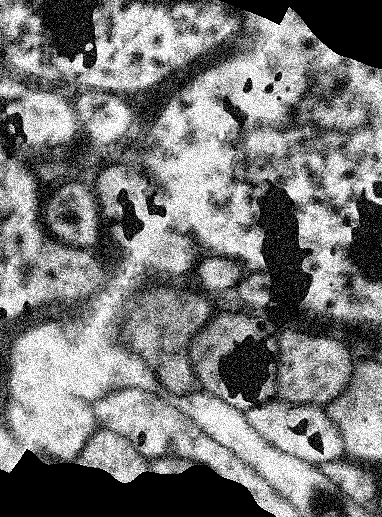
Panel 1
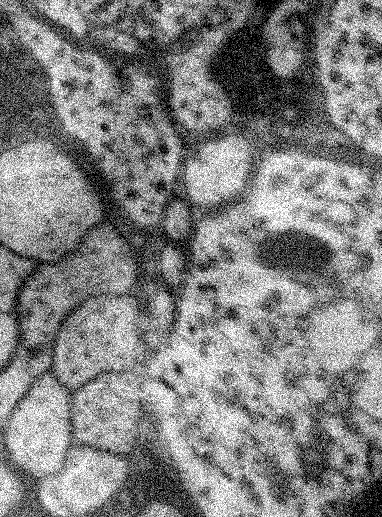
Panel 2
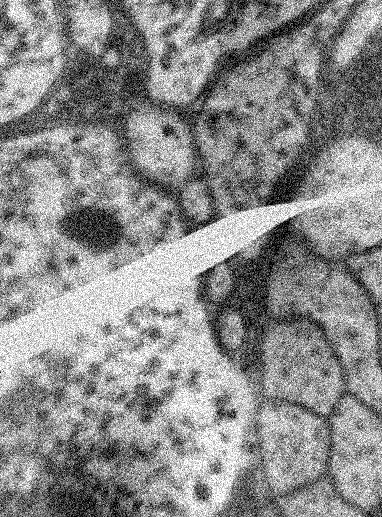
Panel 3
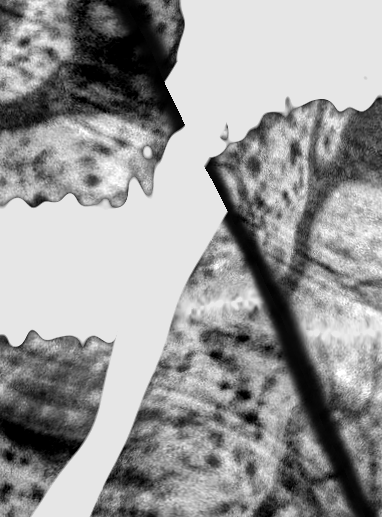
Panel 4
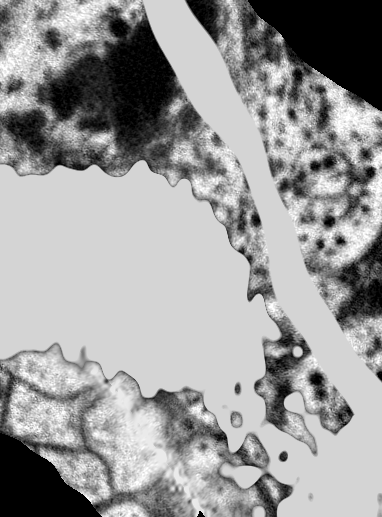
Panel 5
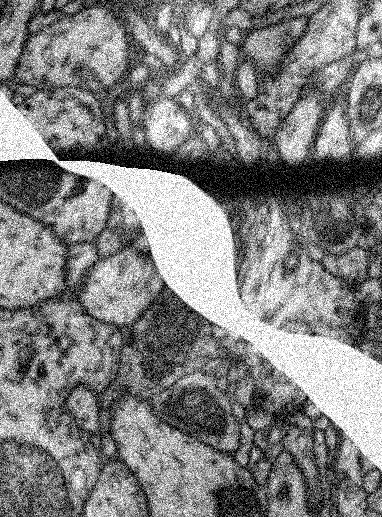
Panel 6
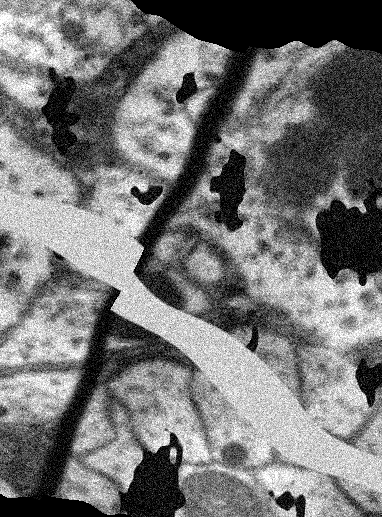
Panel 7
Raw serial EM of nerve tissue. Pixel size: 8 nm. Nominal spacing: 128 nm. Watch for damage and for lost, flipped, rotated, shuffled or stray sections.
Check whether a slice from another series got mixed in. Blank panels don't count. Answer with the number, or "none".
6

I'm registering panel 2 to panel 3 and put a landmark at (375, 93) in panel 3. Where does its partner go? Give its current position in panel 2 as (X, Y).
(1, 118)

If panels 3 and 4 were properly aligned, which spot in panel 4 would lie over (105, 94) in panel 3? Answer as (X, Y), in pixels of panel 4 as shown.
(137, 88)

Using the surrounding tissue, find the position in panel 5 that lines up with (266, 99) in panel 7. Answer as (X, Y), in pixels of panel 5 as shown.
(254, 96)

